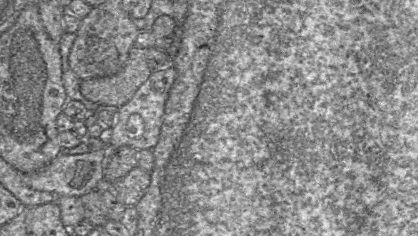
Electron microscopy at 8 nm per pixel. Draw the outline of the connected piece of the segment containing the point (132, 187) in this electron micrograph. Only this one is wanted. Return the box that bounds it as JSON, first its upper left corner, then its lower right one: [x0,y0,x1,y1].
[110,167,151,207]

